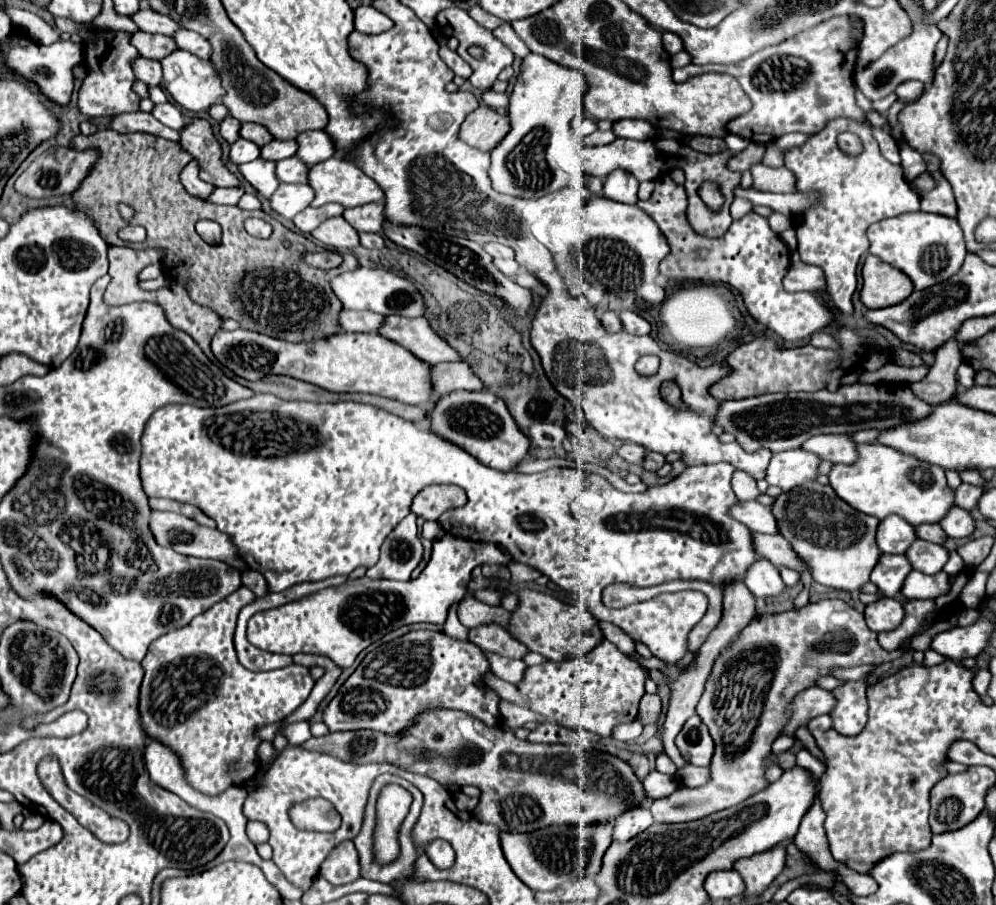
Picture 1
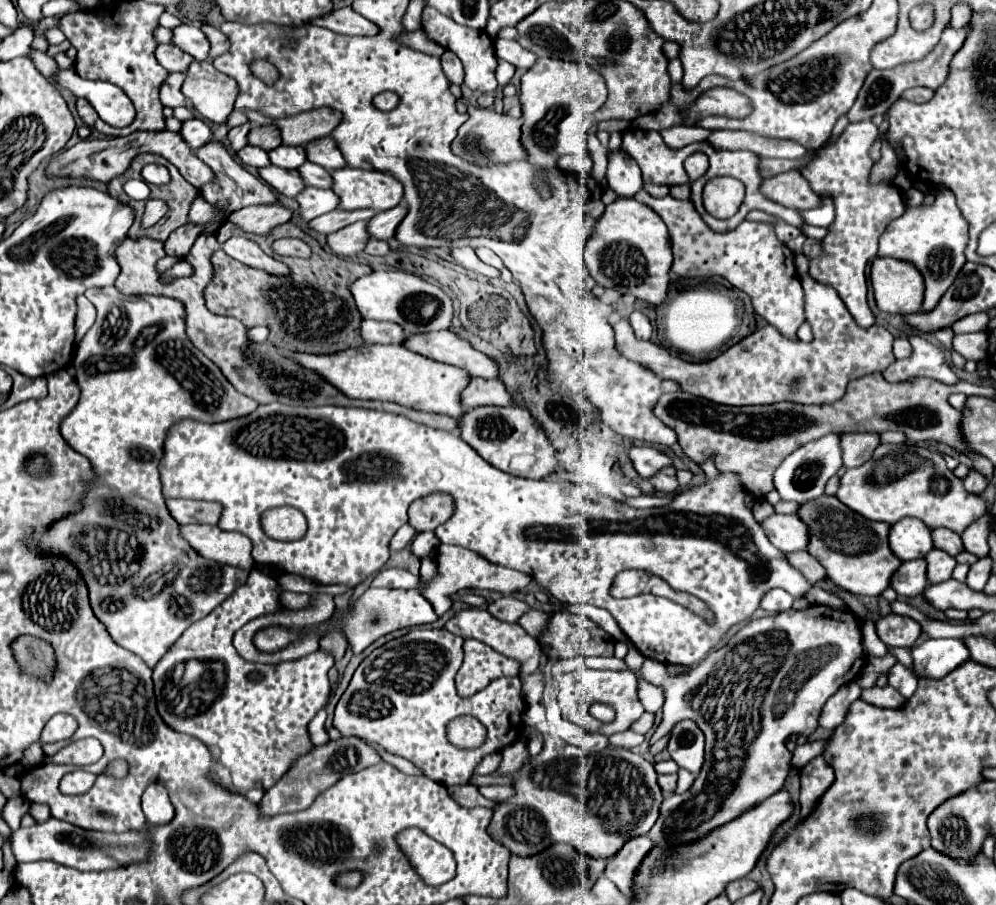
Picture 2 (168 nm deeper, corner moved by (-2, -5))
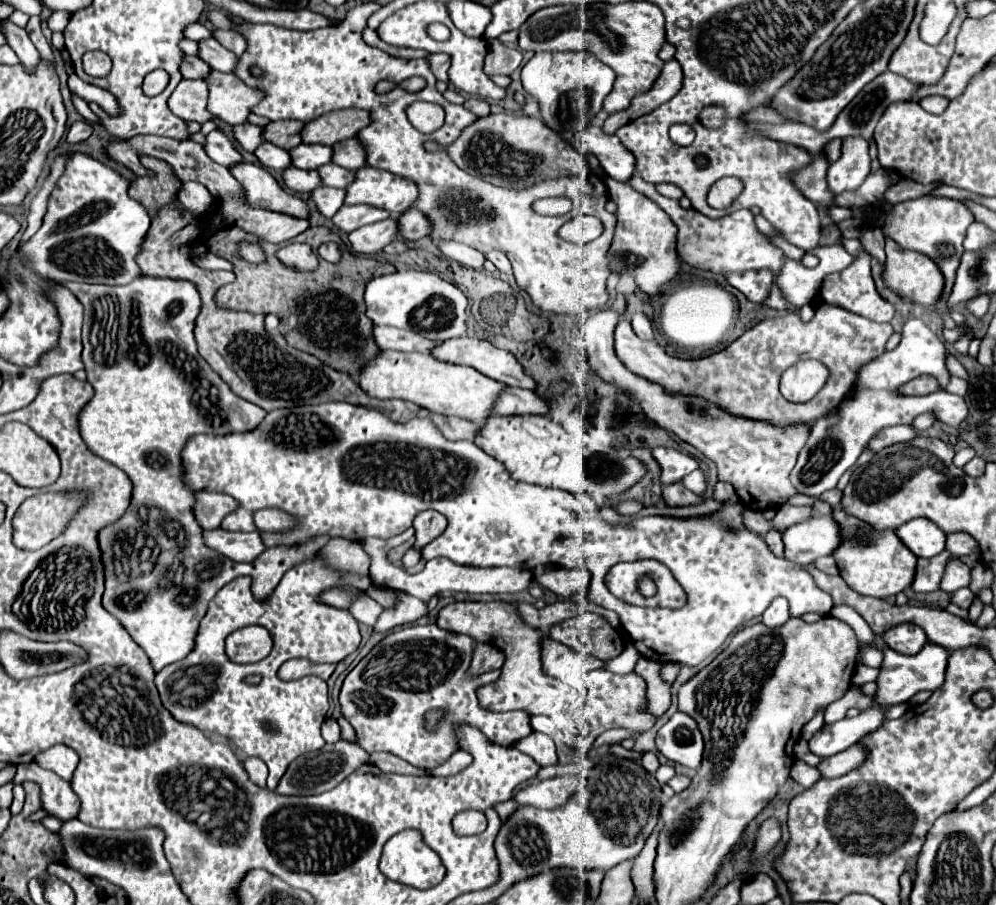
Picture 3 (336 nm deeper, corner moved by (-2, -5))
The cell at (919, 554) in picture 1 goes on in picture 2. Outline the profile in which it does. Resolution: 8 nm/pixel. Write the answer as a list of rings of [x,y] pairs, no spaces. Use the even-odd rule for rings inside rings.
[[[931,550],[927,556],[927,566],[929,566],[929,582],[931,584],[941,584],[941,582],[947,582],[953,574],[953,568],[957,566],[955,558],[945,554],[943,550]]]

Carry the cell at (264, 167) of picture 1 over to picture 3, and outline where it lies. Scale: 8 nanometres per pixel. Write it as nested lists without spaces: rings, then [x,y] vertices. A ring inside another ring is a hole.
[[[289,166],[287,170],[283,170],[283,182],[289,190],[293,192],[313,192],[321,182],[319,182],[319,174],[317,170],[299,170],[295,166]]]

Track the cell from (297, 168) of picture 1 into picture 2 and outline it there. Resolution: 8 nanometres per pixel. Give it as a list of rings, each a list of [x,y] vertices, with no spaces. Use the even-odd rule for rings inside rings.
[[[305,162],[305,166],[299,168],[301,178],[305,180],[307,186],[315,186],[315,188],[331,188],[333,186],[333,178],[331,172],[327,172],[323,166],[313,164],[313,162]]]

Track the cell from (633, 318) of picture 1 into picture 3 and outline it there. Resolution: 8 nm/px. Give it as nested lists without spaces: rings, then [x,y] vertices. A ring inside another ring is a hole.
[[[643,312],[633,314],[631,324],[633,324],[635,334],[637,334],[641,340],[653,340],[653,328],[651,328],[651,322],[649,322],[649,318],[647,318]]]

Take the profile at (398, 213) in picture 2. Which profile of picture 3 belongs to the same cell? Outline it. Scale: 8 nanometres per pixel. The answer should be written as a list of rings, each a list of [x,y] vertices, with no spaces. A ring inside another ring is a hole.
[[[417,208],[401,214],[401,218],[397,222],[401,226],[399,236],[405,238],[405,240],[419,240],[419,238],[429,234],[429,220]]]

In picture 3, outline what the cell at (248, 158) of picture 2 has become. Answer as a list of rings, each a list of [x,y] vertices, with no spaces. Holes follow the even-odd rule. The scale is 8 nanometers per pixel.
[[[263,142],[253,154],[257,156],[257,160],[259,160],[263,166],[273,168],[273,170],[285,170],[287,166],[291,166],[289,154],[287,154],[283,148],[273,146],[271,142]]]

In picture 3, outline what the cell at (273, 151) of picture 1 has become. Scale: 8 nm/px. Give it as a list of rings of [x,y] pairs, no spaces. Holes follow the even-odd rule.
[[[301,144],[295,146],[291,152],[291,164],[301,170],[317,170],[317,166],[323,166],[331,162],[331,148],[321,144]]]

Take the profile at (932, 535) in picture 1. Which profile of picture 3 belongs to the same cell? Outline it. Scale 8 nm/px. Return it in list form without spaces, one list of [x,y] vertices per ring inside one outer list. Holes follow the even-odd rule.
[[[955,532],[955,534],[947,534],[945,550],[949,550],[955,558],[961,558],[961,556],[967,556],[971,552],[977,552],[979,550],[979,544],[969,534]]]

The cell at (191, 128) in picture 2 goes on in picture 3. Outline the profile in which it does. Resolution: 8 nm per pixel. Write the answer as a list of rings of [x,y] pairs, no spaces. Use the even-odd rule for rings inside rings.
[[[213,130],[213,132],[205,134],[203,150],[205,150],[205,154],[209,154],[209,158],[211,158],[213,162],[223,164],[223,166],[227,166],[227,168],[243,160],[243,156],[237,152],[233,140],[227,138],[221,130]]]

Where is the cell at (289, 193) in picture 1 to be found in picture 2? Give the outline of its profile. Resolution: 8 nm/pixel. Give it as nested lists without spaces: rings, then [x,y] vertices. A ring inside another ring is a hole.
[[[307,186],[299,196],[297,202],[301,206],[301,216],[303,220],[313,220],[321,214],[327,214],[339,206],[339,196],[333,190],[323,190],[323,188],[311,188]]]

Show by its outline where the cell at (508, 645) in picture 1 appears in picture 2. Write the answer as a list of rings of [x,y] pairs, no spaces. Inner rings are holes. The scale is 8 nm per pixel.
[[[465,640],[463,650],[465,660],[455,676],[457,692],[461,696],[473,696],[495,678],[517,676],[517,662],[505,658],[479,640]]]

